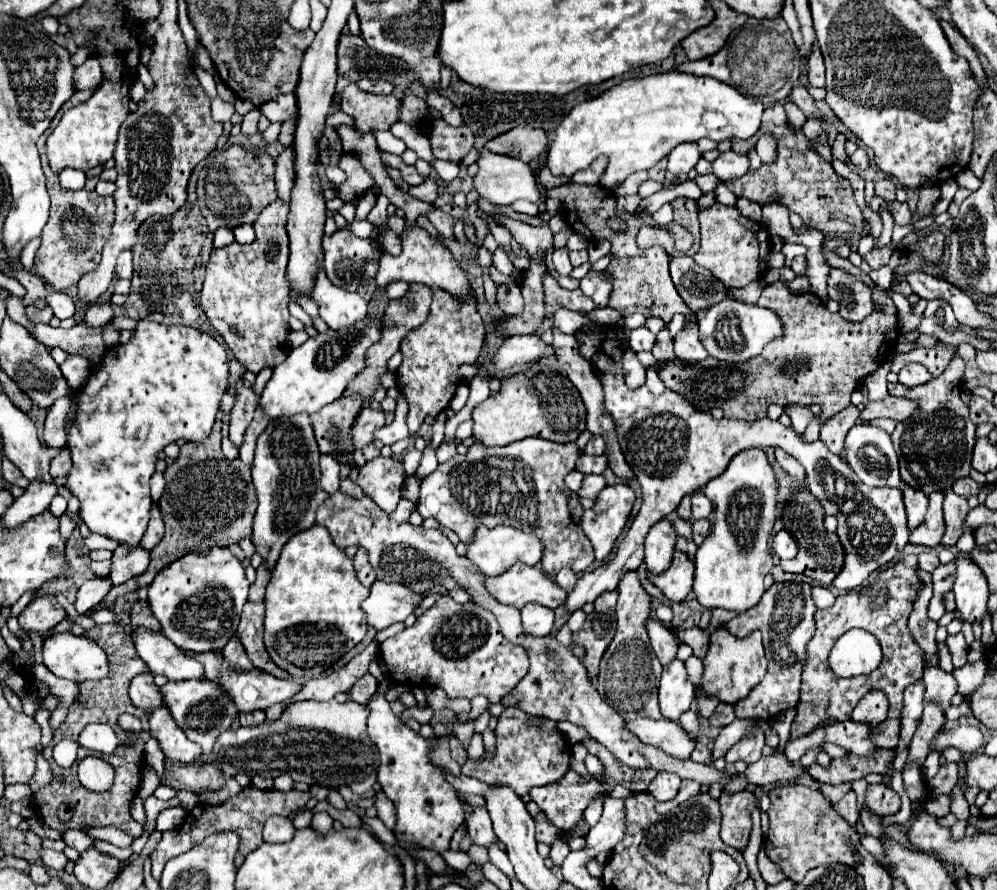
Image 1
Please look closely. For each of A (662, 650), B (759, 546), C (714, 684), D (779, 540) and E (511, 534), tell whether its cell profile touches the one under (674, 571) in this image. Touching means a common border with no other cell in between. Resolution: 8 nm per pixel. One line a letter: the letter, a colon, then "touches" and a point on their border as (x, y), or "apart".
A: apart
B: touches (694, 573)
C: apart
D: apart
E: apart

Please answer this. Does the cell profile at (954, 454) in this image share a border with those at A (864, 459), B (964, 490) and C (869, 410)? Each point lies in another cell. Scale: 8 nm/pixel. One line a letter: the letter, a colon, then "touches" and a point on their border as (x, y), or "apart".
A: touches (897, 457)
B: touches (958, 479)
C: touches (908, 400)

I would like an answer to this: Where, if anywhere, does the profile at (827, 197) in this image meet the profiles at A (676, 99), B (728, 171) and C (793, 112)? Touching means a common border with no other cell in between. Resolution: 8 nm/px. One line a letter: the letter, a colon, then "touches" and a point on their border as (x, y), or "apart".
A: touches (756, 133)
B: touches (736, 178)
C: touches (786, 120)

